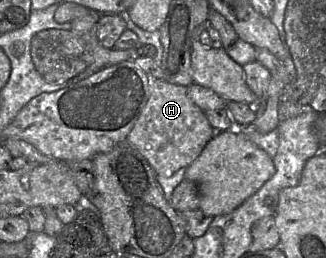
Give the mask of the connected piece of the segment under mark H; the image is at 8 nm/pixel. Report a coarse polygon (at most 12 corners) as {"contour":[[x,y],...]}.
{"contour":[[149,75],[126,138],[160,176],[215,135],[187,89]]}

